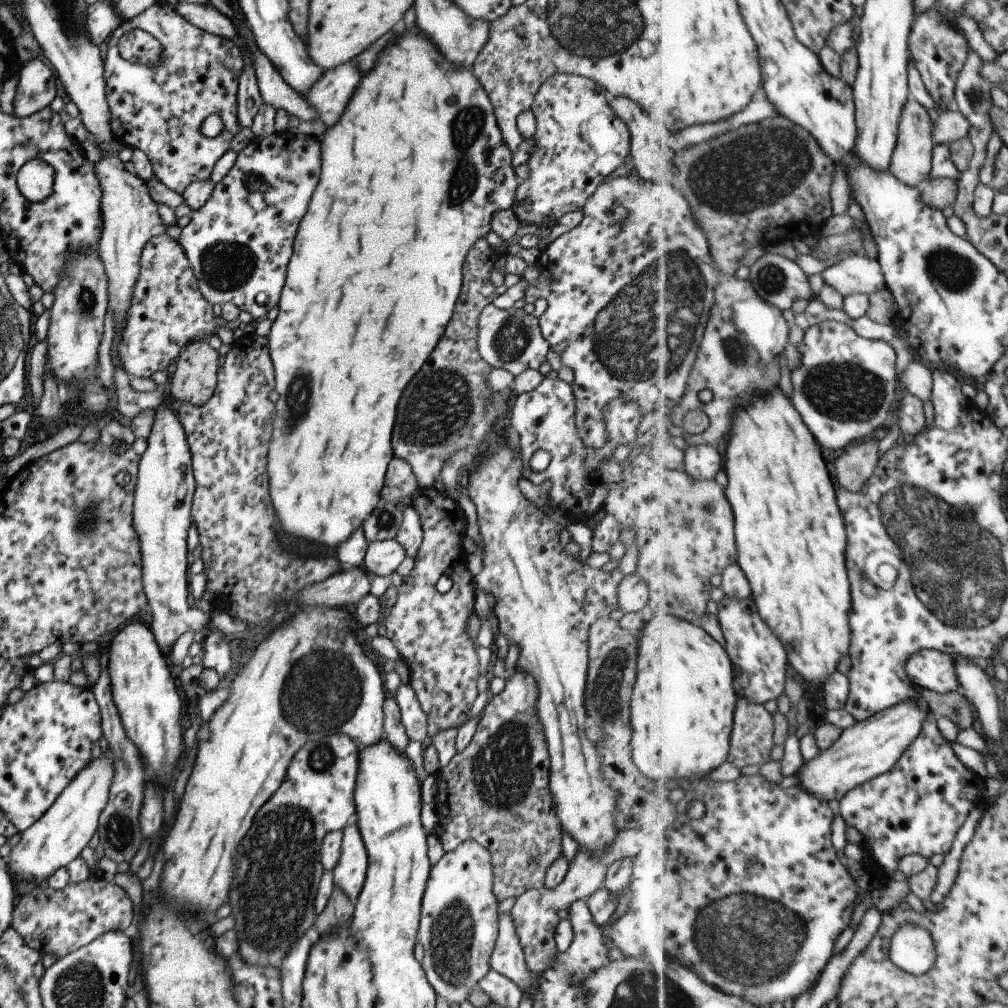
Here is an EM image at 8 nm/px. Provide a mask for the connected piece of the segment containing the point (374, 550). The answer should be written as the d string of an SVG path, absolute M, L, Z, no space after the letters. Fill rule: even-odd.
M393 539L367 543L363 566L375 576L387 577L403 562L406 554L399 543Z

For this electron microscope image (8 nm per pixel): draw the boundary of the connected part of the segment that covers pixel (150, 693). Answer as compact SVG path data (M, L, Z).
M135 617L113 632L113 638L108 648L106 671L110 678L110 695L119 713L124 733L144 760L146 780L155 780L155 782L167 784L169 772L175 766L179 750L181 750L181 746L183 747L183 730L178 725L181 701L177 691L175 691L178 684L174 684L175 679L171 678L163 653L158 649L147 624L143 624Z

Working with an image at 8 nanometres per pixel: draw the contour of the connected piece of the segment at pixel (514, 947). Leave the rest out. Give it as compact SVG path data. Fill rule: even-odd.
M501 913L496 919L498 933L488 958L488 968L511 979L522 994L531 995L533 998L538 987L538 978L534 977L525 966L511 915Z

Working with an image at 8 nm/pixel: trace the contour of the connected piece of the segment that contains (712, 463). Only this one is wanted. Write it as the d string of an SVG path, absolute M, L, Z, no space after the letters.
M700 442L698 445L687 445L682 443L686 471L695 480L713 480L717 472L723 468L723 458L709 443Z

